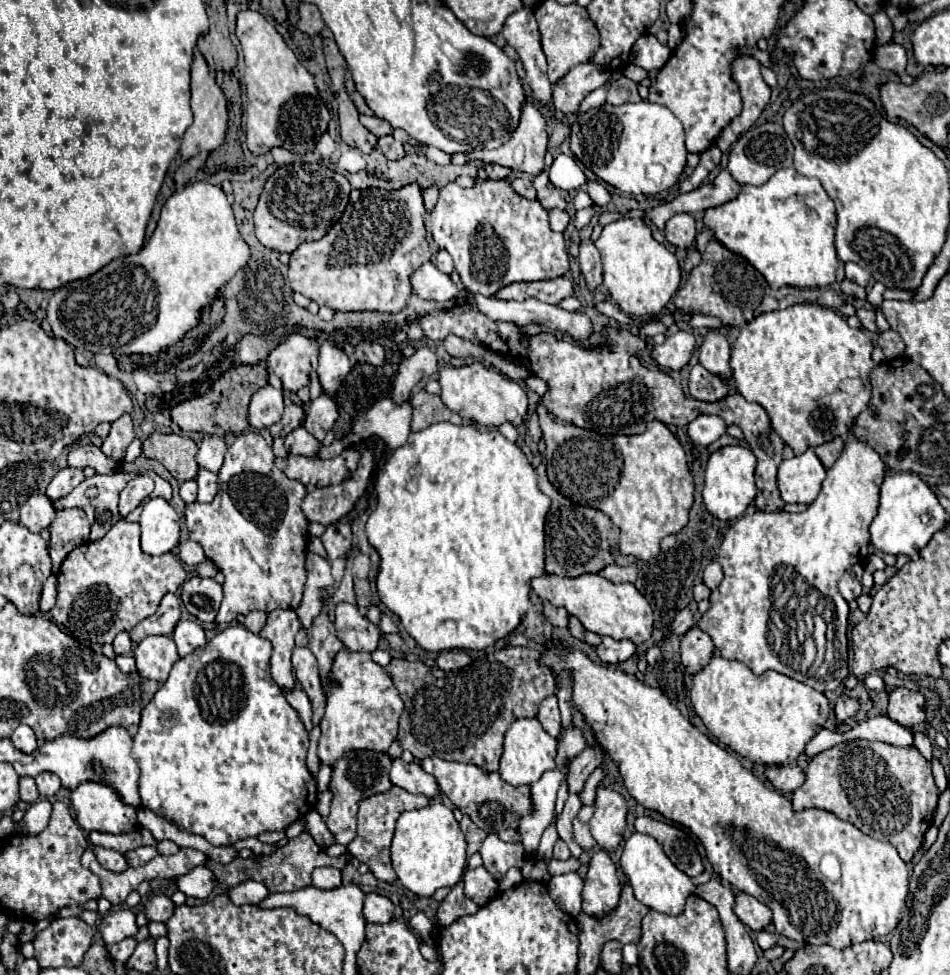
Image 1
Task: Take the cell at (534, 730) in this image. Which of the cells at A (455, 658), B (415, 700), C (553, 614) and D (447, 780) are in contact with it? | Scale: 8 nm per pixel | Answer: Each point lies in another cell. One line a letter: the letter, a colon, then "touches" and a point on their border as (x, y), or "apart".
A: apart
B: touches (505, 734)
C: apart
D: touches (510, 783)

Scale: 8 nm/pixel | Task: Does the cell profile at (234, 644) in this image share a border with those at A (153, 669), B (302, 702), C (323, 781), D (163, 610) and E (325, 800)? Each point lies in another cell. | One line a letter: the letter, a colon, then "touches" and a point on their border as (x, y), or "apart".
A: touches (170, 671)
B: touches (295, 711)
C: touches (316, 784)
D: apart
E: touches (316, 800)

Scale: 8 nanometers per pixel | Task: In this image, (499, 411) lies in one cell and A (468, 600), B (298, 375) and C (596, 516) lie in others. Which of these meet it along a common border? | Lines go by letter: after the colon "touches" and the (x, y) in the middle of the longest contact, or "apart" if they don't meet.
A: touches (480, 426)
B: apart
C: apart

